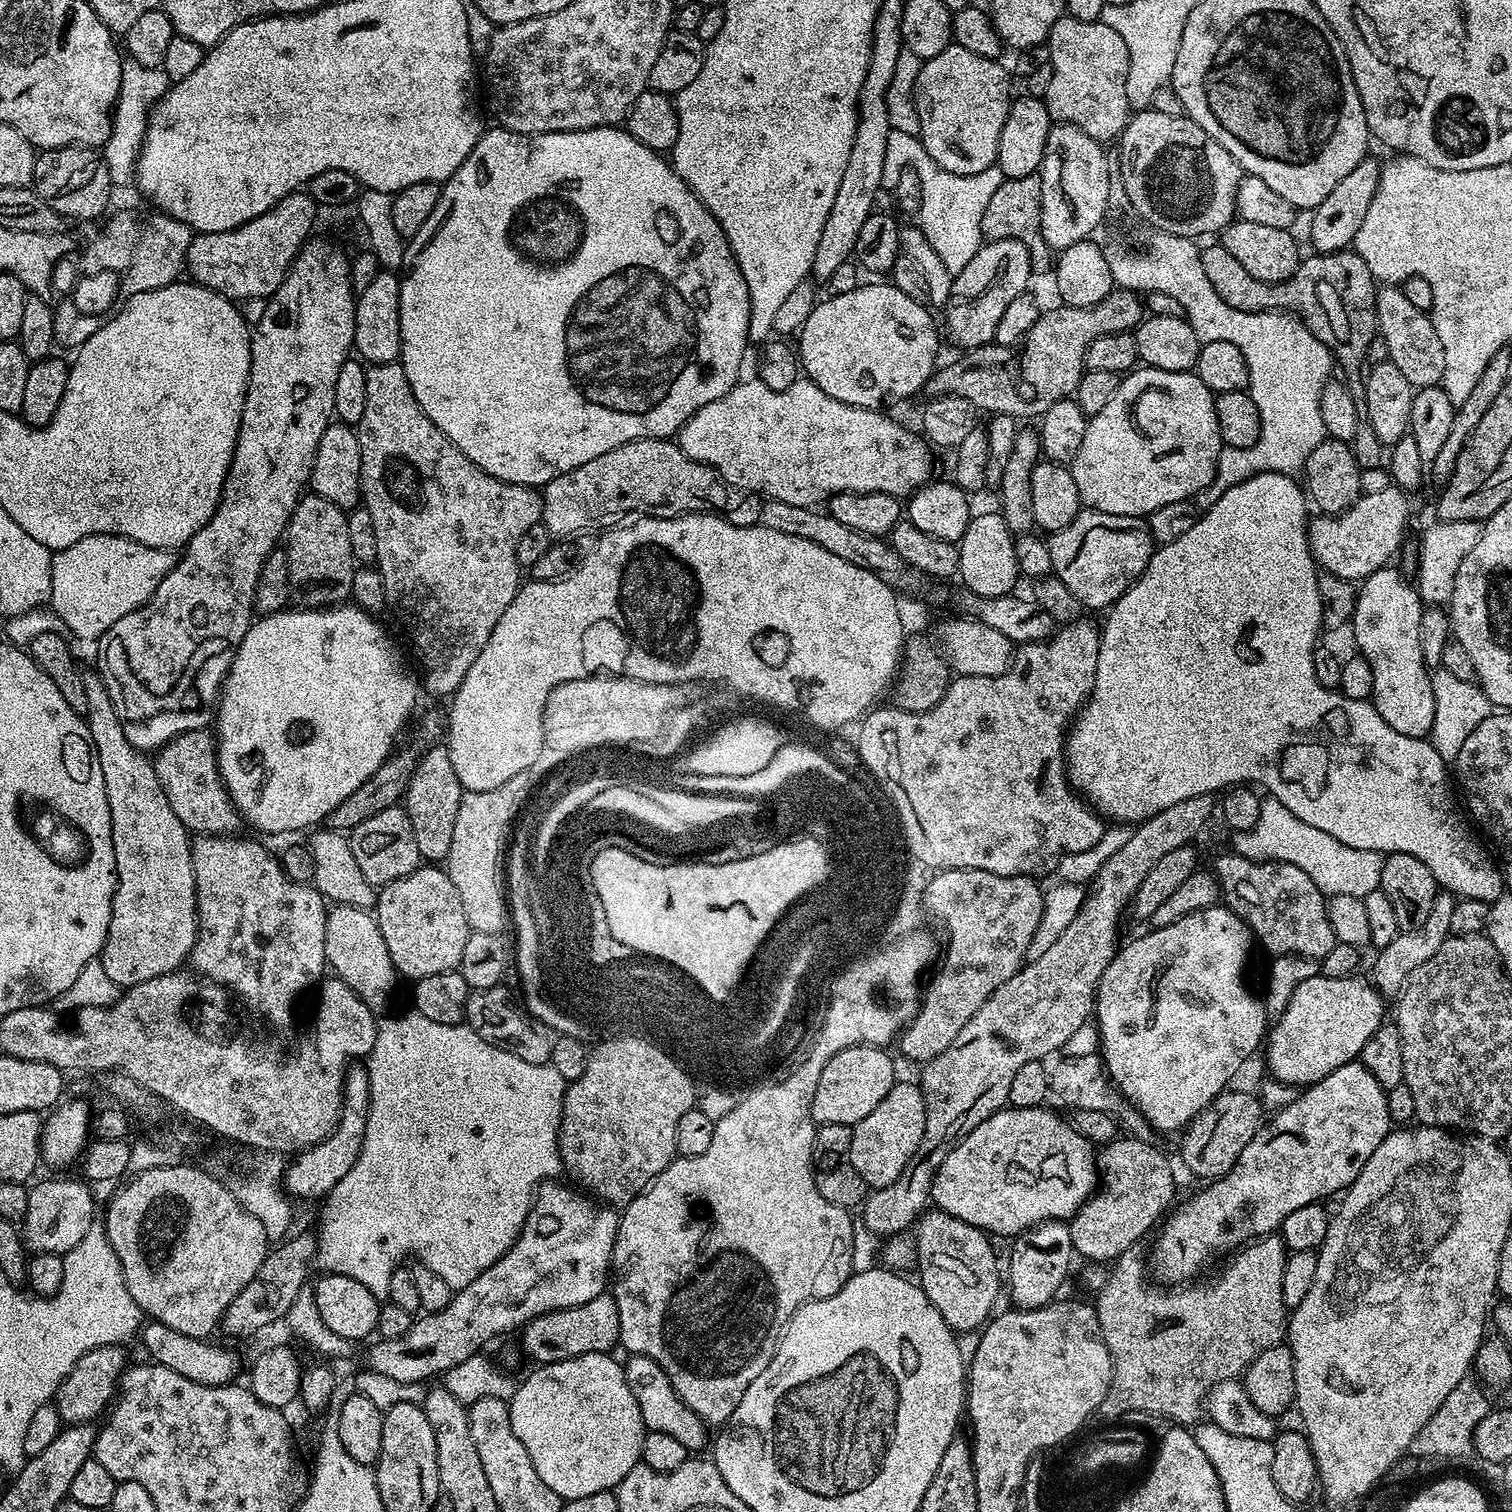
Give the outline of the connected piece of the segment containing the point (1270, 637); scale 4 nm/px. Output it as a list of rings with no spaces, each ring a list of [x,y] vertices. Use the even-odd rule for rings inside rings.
[[[1263,472],[1246,478],[1246,482],[1238,482],[1238,486],[1230,486],[1230,490],[1226,490],[1226,494],[1222,494],[1214,506],[1197,515],[1194,526],[1190,526],[1186,534],[1174,542],[1159,545],[1153,551],[1144,573],[1116,599],[1107,613],[1108,621],[1102,624],[1094,690],[1066,732],[1064,758],[1068,782],[1101,817],[1113,816],[1113,821],[1133,826],[1141,820],[1150,819],[1166,806],[1186,802],[1186,798],[1220,794],[1236,785],[1261,784],[1268,791],[1265,793],[1271,799],[1282,802],[1282,806],[1286,806],[1294,818],[1302,818],[1302,822],[1323,830],[1325,834],[1330,834],[1330,838],[1338,838],[1338,842],[1354,846],[1354,850],[1414,854],[1414,858],[1430,866],[1430,874],[1434,874],[1437,885],[1443,891],[1451,892],[1457,898],[1469,896],[1478,902],[1492,905],[1506,892],[1503,871],[1490,855],[1489,849],[1484,849],[1472,837],[1468,829],[1469,821],[1458,803],[1453,781],[1452,784],[1448,781],[1449,765],[1440,757],[1438,750],[1434,750],[1427,739],[1398,734],[1398,730],[1394,730],[1394,726],[1390,726],[1390,722],[1386,722],[1386,718],[1376,712],[1371,702],[1346,698],[1343,692],[1322,686],[1318,682],[1318,674],[1314,674],[1314,654],[1318,647],[1316,639],[1322,633],[1324,615],[1322,598],[1318,594],[1318,565],[1308,545],[1309,501],[1305,489],[1296,483],[1293,477],[1286,474]]]

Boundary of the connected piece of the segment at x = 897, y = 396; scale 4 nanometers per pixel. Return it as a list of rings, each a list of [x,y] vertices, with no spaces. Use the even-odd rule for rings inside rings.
[[[890,282],[867,284],[850,294],[838,294],[821,299],[815,310],[806,318],[798,333],[798,359],[803,375],[813,380],[818,390],[826,390],[830,398],[863,408],[883,409],[883,404],[896,404],[927,385],[938,367],[936,351],[940,336],[936,324],[925,305],[914,298],[906,298]]]

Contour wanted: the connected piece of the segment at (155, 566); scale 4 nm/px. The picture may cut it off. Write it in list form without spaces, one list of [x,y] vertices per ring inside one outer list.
[[[87,536],[74,542],[74,546],[66,546],[53,555],[50,608],[66,624],[72,636],[76,635],[80,640],[99,641],[106,630],[118,622],[118,618],[126,618],[126,614],[148,602],[154,590],[158,590],[162,578],[170,574],[177,559],[177,553],[170,548],[142,546],[121,536]]]

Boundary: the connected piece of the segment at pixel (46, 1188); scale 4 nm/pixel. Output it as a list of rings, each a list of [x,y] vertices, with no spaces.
[[[83,1179],[78,1180],[40,1180],[28,1188],[26,1214],[22,1221],[22,1235],[25,1245],[33,1253],[69,1252],[94,1227],[92,1220],[96,1216],[96,1200]]]

